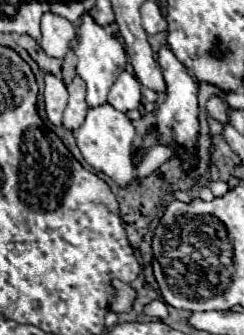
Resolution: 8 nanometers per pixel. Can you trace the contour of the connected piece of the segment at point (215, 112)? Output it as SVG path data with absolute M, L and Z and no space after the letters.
M210 97L208 103L206 103L206 109L210 113L210 117L218 119L220 123L226 123L228 121L228 103L220 97Z

